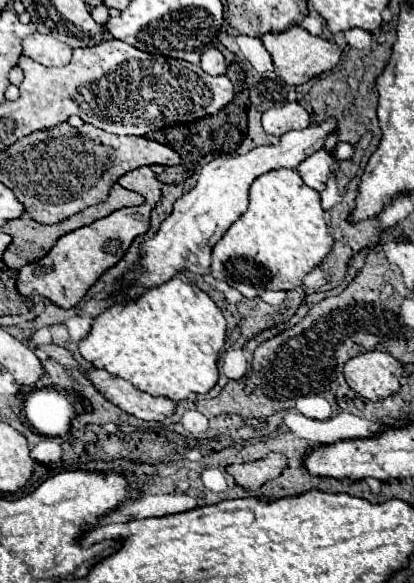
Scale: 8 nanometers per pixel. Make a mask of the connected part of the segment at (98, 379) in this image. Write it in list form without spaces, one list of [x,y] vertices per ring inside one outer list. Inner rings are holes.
[[[91,370],[87,374],[87,378],[95,384],[95,388],[101,394],[105,394],[113,404],[117,404],[121,410],[129,412],[135,418],[165,420],[177,408],[177,402],[173,402],[171,398],[165,398],[165,396],[153,398],[151,394],[137,390],[133,384],[129,384],[121,378],[109,376],[105,370]]]

